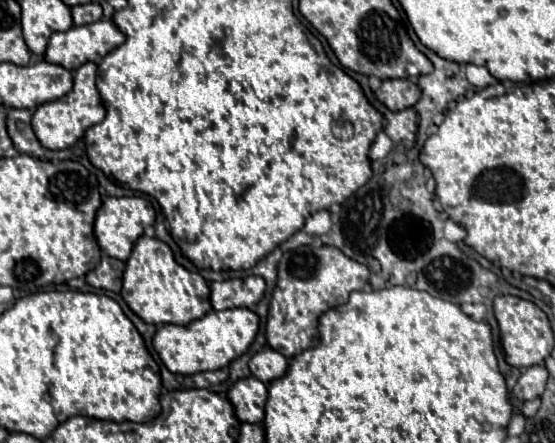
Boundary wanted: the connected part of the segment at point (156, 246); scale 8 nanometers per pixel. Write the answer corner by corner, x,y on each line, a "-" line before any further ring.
142,236
126,262
122,298
148,324
190,324
212,310
206,280
180,266
170,246
158,238

